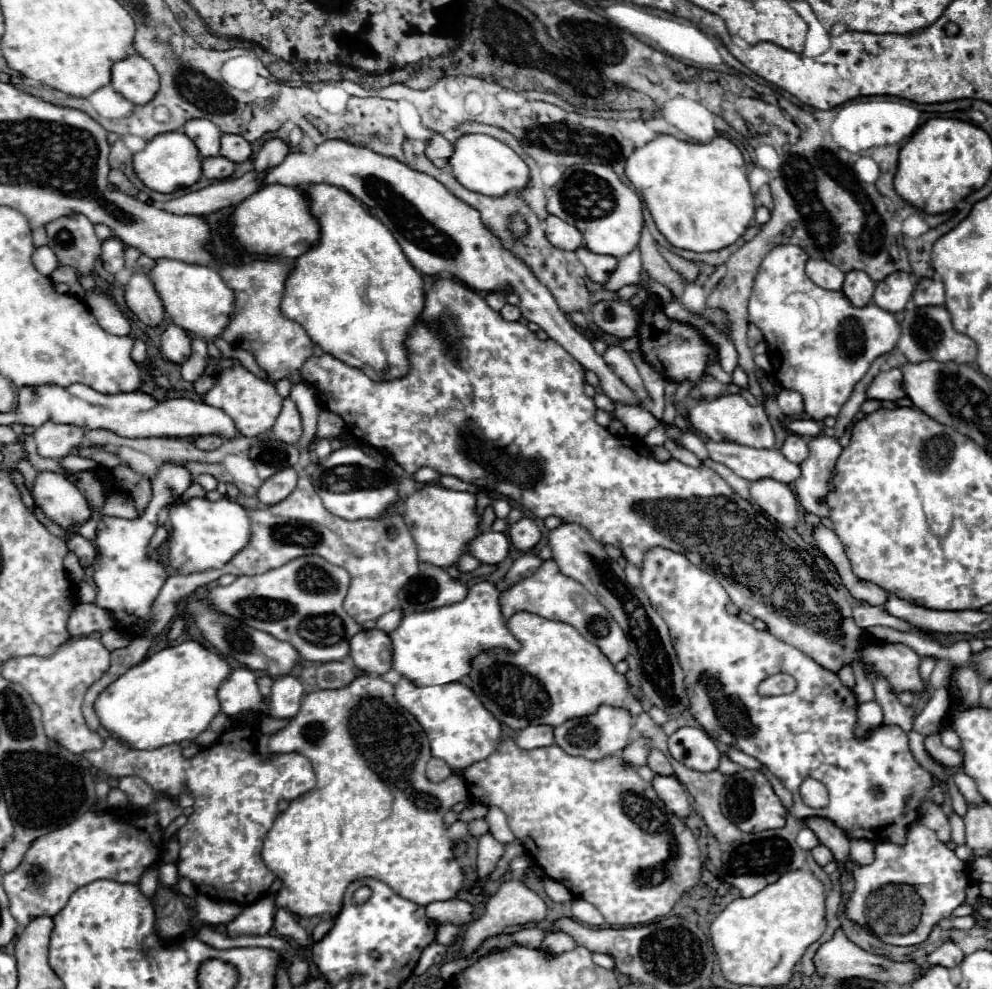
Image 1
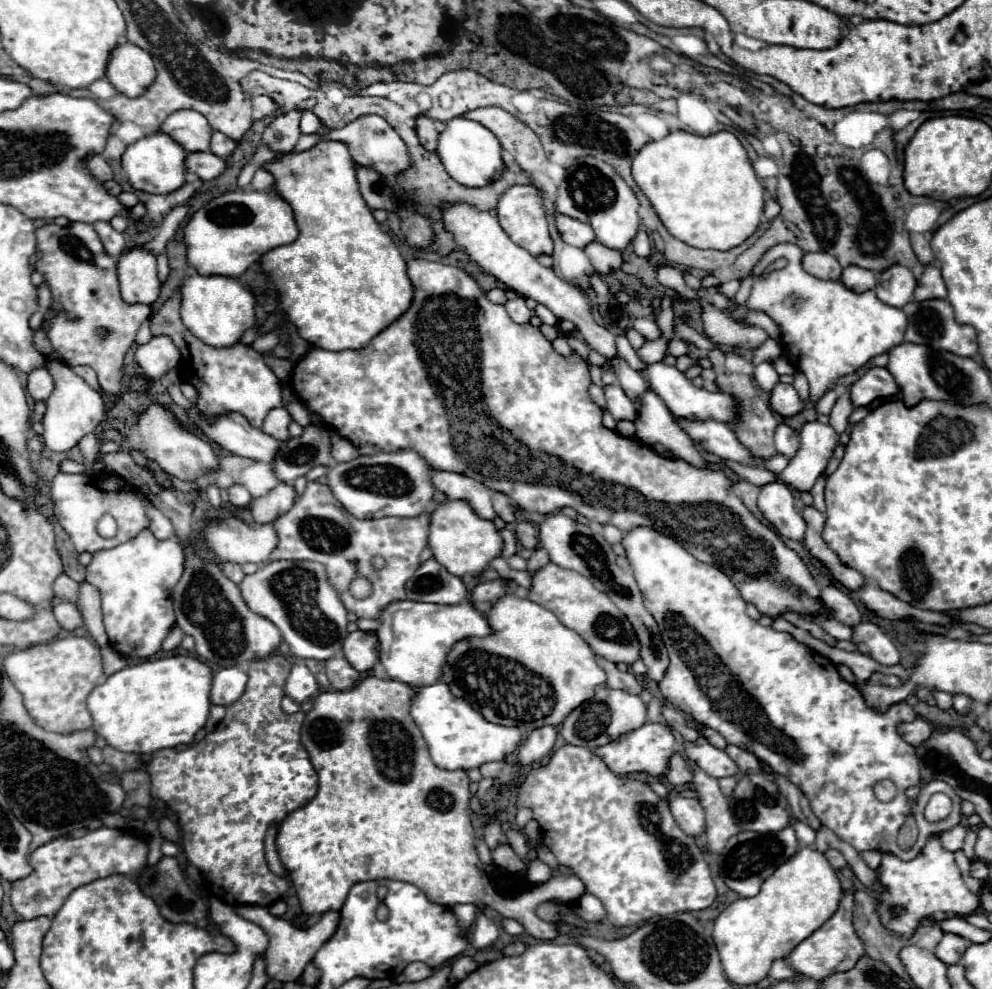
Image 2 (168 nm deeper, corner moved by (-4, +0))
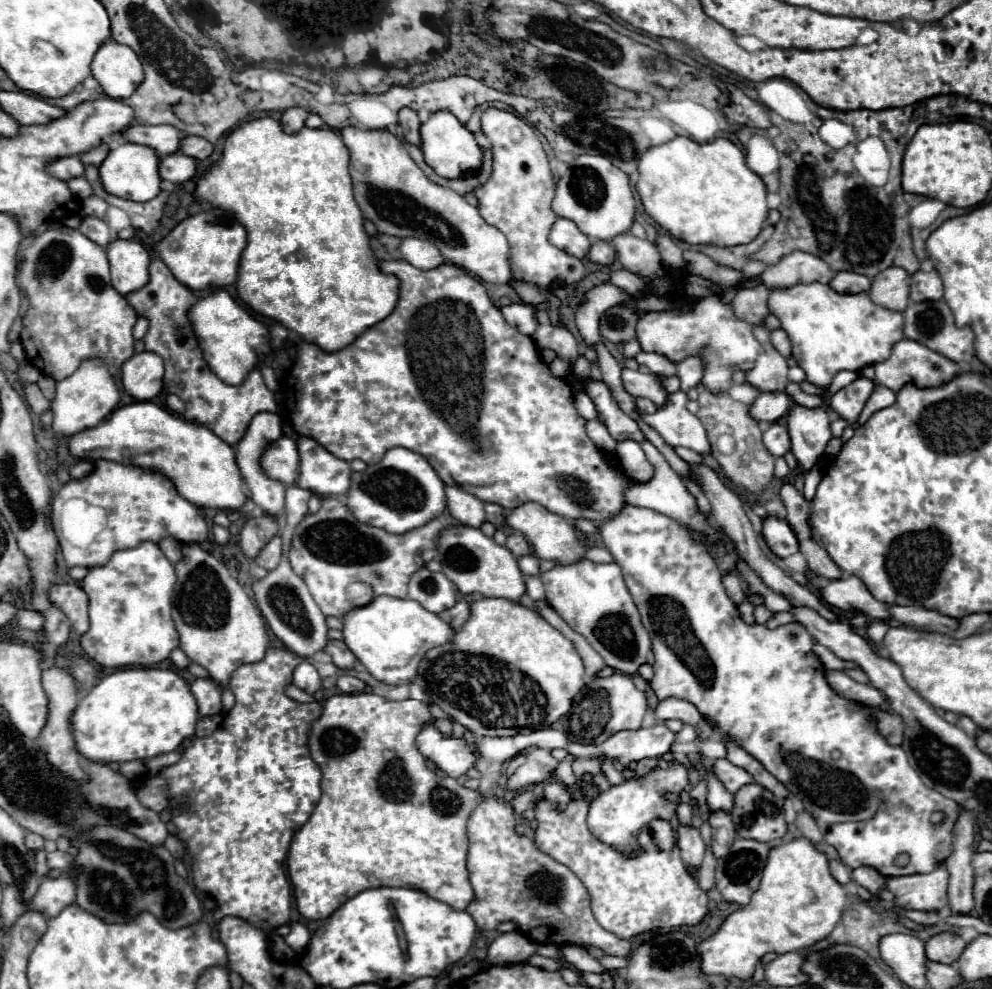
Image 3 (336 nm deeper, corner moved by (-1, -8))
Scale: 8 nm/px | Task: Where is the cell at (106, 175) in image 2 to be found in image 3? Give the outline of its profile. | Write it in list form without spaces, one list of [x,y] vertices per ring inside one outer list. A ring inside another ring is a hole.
[[[64,157],[64,159],[56,159],[48,165],[48,173],[70,181],[72,177],[84,177],[84,163],[80,161],[80,157]]]

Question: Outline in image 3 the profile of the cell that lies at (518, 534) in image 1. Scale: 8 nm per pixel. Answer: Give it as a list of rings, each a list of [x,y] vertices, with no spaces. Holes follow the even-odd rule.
[[[522,533],[510,535],[508,541],[506,541],[506,547],[508,547],[516,557],[520,557],[520,555],[530,555],[530,545],[528,545],[528,541],[526,541],[526,537],[524,537]]]

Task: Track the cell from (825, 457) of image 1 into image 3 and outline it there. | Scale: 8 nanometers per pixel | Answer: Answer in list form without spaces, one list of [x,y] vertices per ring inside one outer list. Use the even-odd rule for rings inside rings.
[[[794,405],[788,413],[788,433],[792,441],[792,453],[798,459],[794,475],[808,473],[818,463],[828,441],[832,439],[826,409],[806,409]]]

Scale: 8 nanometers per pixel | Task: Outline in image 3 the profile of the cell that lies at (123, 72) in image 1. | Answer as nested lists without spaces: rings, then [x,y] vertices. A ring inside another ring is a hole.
[[[108,39],[94,55],[92,75],[112,99],[130,97],[140,81],[144,81],[144,69],[138,55],[114,39]]]

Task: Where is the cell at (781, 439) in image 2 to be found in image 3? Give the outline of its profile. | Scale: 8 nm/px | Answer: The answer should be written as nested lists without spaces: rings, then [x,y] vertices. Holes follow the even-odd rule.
[[[772,423],[764,431],[764,445],[774,457],[784,457],[790,451],[790,437],[788,429],[782,423]]]

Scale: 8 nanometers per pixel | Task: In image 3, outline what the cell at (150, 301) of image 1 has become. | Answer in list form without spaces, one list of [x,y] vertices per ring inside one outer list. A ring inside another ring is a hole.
[[[116,239],[108,245],[106,251],[110,261],[112,285],[122,297],[142,289],[150,281],[150,253],[142,243],[138,243],[136,239]]]

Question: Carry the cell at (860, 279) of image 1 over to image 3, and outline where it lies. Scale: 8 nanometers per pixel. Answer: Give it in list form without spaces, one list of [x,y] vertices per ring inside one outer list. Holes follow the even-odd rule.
[[[840,271],[836,277],[830,281],[830,287],[836,289],[838,293],[862,293],[870,289],[870,279],[852,271]]]

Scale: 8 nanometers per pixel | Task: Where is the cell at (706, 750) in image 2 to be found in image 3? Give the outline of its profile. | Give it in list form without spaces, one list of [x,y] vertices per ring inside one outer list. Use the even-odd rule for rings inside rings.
[[[714,759],[714,761],[712,761],[712,769],[714,769],[714,775],[718,777],[718,781],[720,781],[730,793],[736,793],[742,785],[748,785],[748,783],[754,781],[744,769],[732,765],[728,759]]]

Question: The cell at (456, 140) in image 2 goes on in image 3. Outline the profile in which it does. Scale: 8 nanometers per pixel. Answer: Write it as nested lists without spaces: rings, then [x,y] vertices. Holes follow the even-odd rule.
[[[438,111],[432,113],[426,123],[420,127],[422,135],[422,153],[424,161],[440,175],[448,179],[464,177],[464,173],[476,173],[482,167],[484,161],[484,151],[476,143],[476,137],[448,111]]]

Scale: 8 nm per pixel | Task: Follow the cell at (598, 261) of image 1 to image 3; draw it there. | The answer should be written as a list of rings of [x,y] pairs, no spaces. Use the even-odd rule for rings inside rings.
[[[596,241],[592,247],[590,247],[590,251],[588,251],[588,259],[592,261],[592,263],[598,263],[598,265],[612,265],[614,263],[614,259],[616,259],[616,251],[614,251],[614,247],[610,245],[610,243],[606,243],[606,241]]]

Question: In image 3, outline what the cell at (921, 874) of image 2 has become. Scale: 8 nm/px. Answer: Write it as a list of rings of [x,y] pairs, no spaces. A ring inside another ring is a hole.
[[[940,863],[932,873],[886,877],[886,889],[894,893],[894,905],[904,909],[940,911],[948,905],[948,871]]]

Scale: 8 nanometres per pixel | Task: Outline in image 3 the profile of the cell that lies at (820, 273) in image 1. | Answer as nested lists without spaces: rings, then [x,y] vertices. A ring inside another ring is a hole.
[[[794,251],[780,259],[778,265],[766,267],[766,271],[760,275],[768,289],[772,287],[790,287],[796,283],[830,283],[834,277],[834,271],[826,261],[822,261],[816,255]]]

